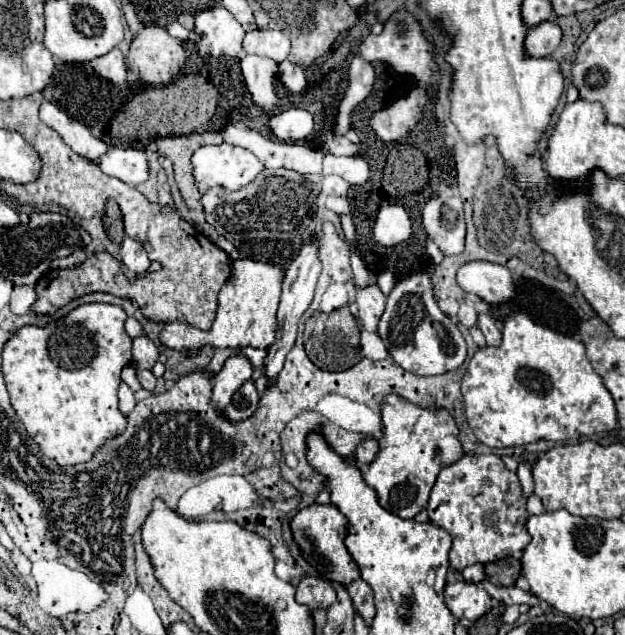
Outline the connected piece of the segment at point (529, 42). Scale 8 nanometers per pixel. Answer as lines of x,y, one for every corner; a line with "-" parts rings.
551,21
531,27
525,39
525,51
531,57
549,57
561,41
561,29

